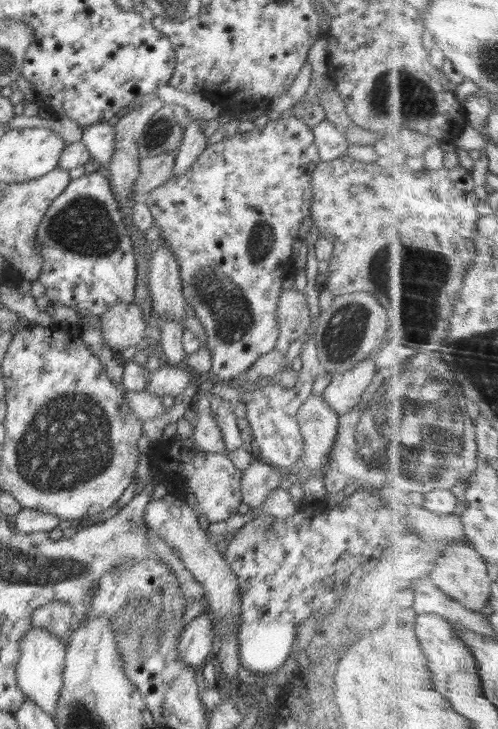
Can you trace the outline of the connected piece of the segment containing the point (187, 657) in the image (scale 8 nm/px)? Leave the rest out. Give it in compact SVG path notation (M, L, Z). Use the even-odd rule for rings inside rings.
M205 611L185 626L177 649L182 660L194 669L195 666L204 665L210 658L212 640L214 640L214 631L209 613Z

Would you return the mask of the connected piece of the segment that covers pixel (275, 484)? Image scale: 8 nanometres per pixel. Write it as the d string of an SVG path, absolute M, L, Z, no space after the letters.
M256 457L246 470L242 471L241 478L241 503L246 504L251 510L258 509L266 502L268 493L285 486L277 468Z

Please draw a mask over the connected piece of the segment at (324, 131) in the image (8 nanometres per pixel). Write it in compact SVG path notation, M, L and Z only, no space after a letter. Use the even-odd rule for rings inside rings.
M328 119L319 122L313 129L315 143L322 161L336 160L346 155L348 140Z

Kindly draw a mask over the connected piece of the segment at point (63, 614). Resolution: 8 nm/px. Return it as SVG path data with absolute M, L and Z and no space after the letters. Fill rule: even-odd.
M54 600L31 612L33 628L45 628L62 640L67 639L74 621L72 607L64 600Z

